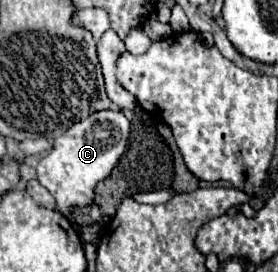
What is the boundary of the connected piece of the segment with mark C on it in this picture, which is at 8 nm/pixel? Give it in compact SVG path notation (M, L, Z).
M96 111L80 123L74 123L54 141L48 157L40 159L38 181L56 197L58 211L68 215L68 207L84 207L94 201L94 187L106 179L126 149L130 121L120 111Z

